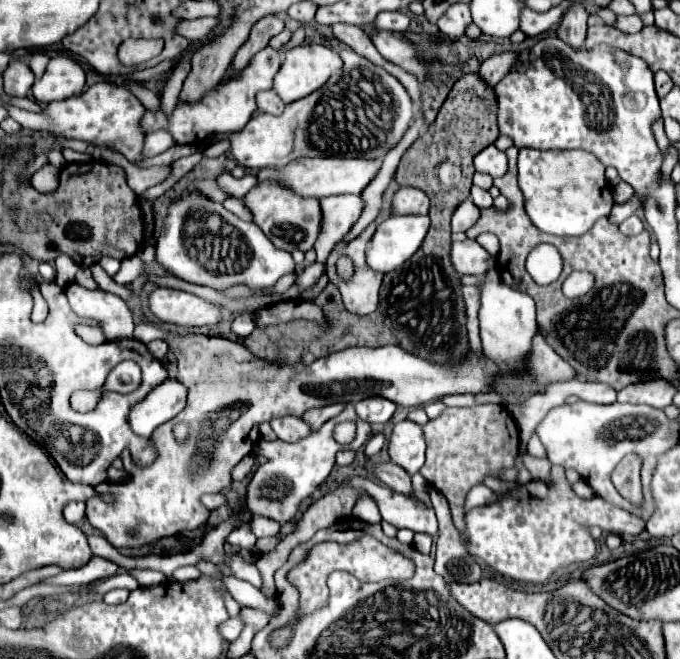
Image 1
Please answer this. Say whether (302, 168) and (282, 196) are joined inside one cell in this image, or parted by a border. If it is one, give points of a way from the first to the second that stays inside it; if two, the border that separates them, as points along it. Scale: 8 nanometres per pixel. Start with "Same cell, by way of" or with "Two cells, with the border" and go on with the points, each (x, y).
Two cells, with the border (258, 182), (266, 180), (280, 181), (283, 185), (291, 188), (292, 192), (298, 193), (300, 196), (319, 198), (320, 200)

